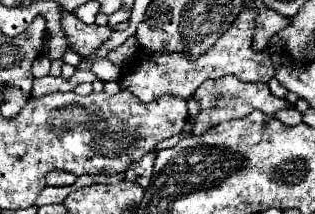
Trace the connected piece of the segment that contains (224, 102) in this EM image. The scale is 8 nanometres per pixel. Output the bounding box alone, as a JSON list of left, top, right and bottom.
[191,76,289,134]

